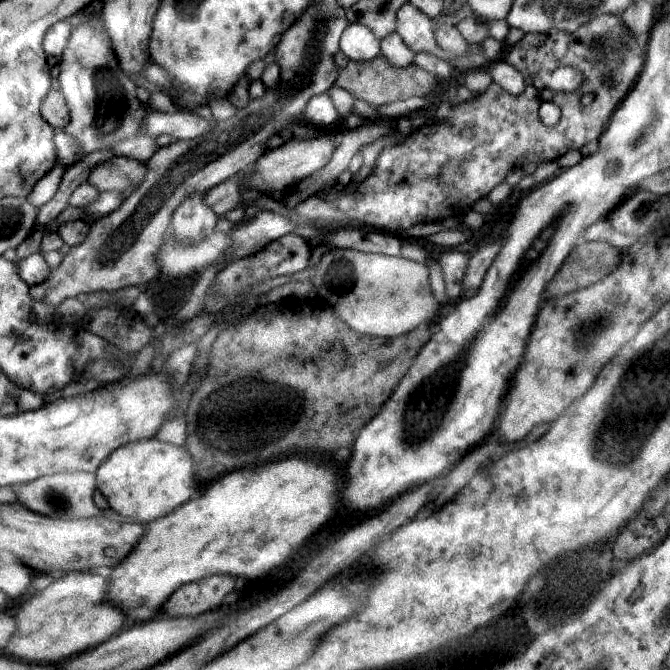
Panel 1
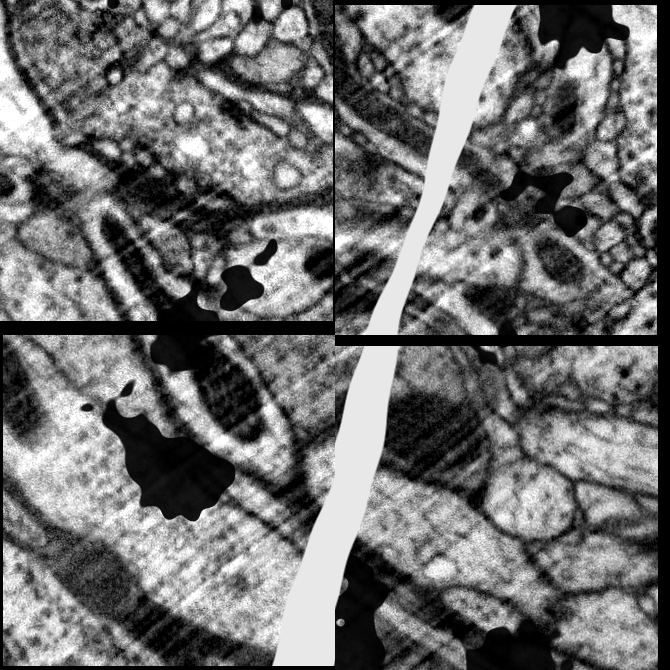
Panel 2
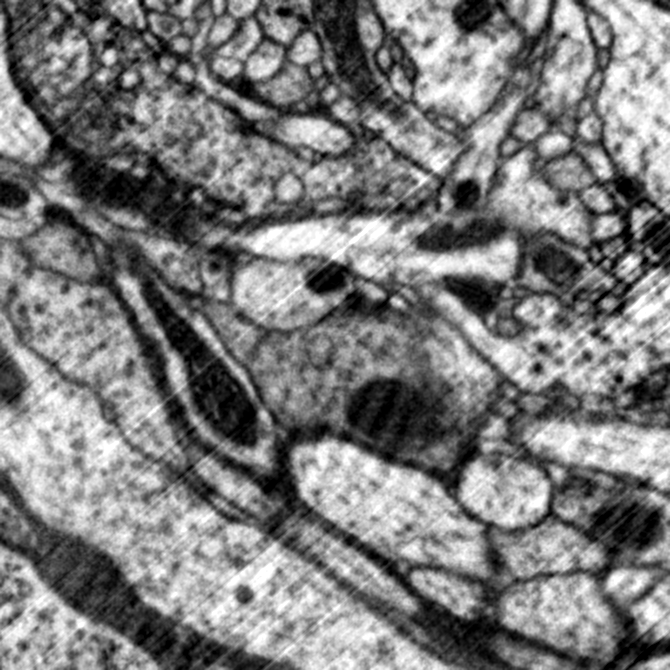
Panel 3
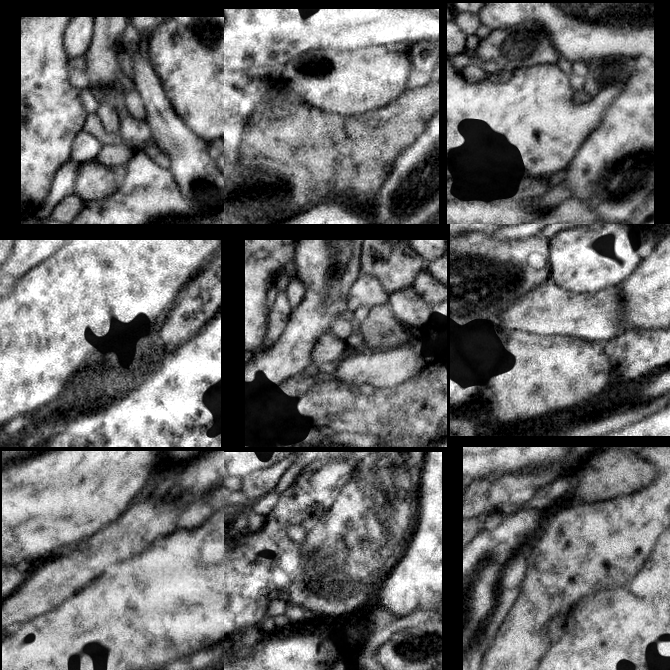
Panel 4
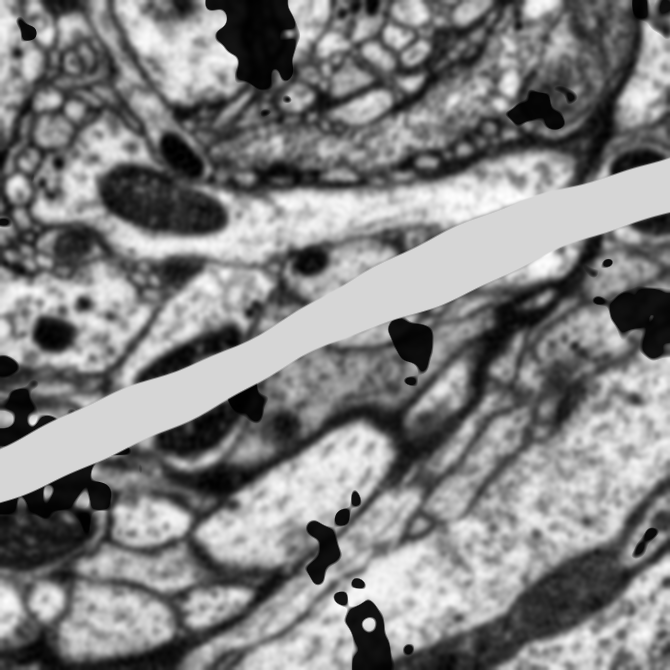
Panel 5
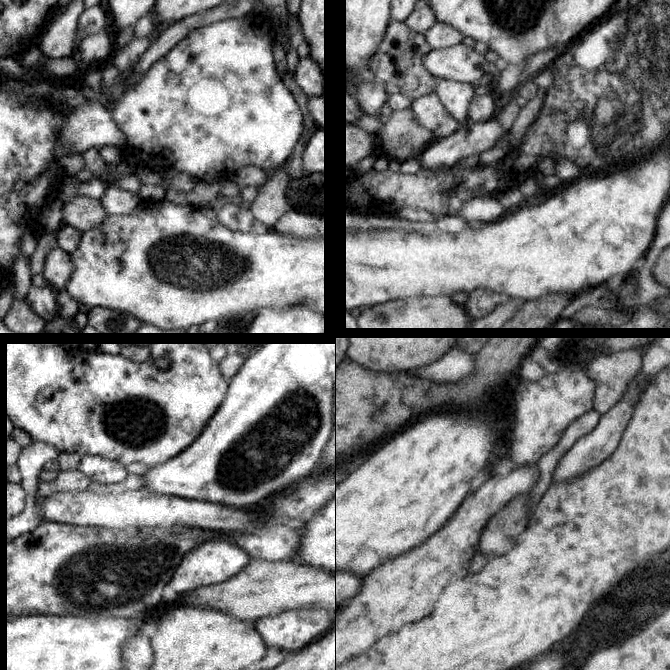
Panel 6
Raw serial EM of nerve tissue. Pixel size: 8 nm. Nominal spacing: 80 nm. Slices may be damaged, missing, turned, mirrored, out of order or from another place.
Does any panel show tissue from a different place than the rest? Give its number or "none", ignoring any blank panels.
none

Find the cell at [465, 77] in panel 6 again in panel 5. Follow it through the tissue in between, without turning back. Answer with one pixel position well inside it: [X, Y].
[410, 11]

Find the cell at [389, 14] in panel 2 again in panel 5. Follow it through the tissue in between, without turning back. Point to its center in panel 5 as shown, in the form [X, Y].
[180, 20]

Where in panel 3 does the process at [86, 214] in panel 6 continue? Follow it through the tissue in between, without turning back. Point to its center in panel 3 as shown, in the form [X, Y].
[569, 173]

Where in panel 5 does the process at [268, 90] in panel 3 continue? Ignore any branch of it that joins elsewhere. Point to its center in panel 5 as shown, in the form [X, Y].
[346, 80]

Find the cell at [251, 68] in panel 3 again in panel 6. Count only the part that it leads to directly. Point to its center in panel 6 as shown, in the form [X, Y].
[427, 110]

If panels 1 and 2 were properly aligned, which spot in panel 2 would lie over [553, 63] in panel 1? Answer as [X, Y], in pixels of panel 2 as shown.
[100, 45]

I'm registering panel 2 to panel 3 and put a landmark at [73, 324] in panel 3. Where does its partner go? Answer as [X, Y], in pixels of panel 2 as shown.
[61, 305]

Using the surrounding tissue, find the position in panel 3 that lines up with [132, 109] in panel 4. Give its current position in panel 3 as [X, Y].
[543, 96]

